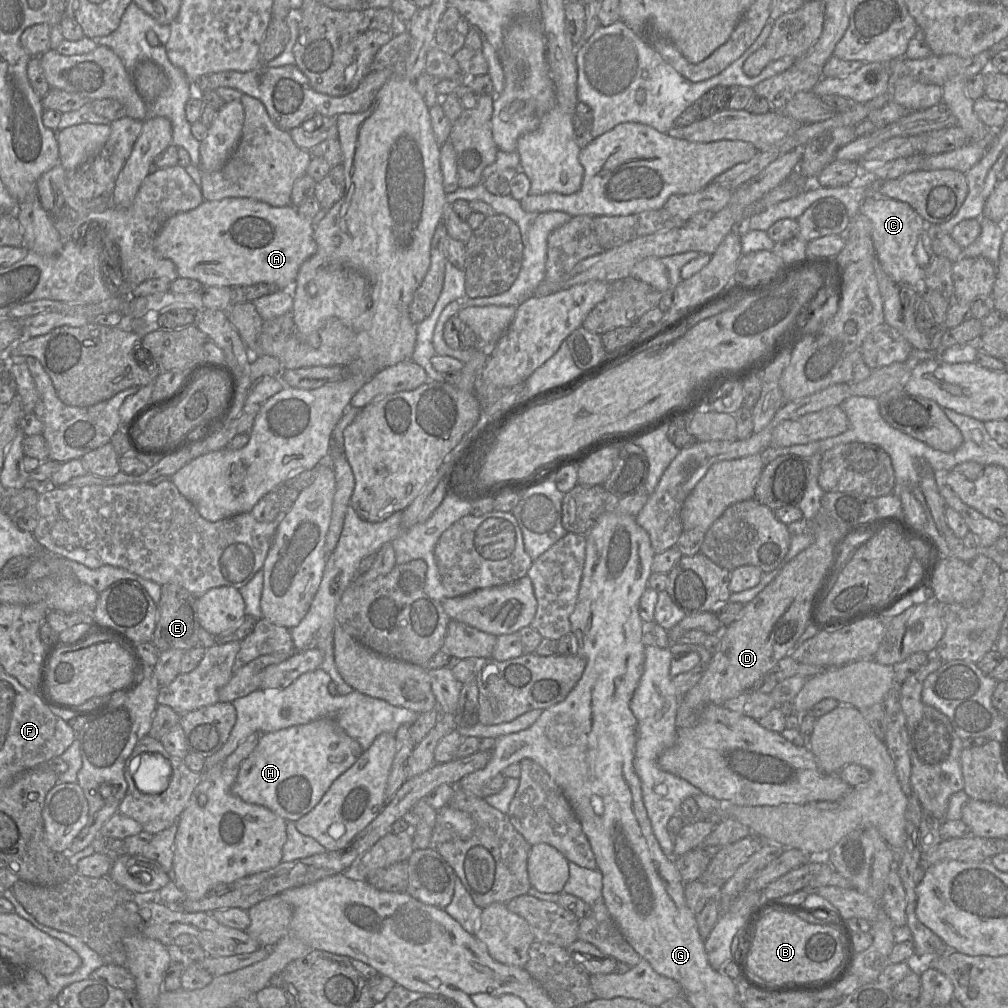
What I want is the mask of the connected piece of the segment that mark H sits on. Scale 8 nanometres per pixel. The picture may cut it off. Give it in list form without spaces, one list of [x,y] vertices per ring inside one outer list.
[[[320,718],[307,724],[265,733],[252,753],[240,764],[231,791],[246,803],[264,806],[287,822],[296,822],[321,801],[332,783],[346,772],[363,752],[361,745],[331,718]]]

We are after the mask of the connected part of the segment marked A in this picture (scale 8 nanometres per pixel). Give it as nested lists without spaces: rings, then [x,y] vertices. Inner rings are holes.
[[[224,198],[220,201],[203,201],[197,208],[174,215],[168,219],[154,240],[154,249],[162,257],[171,260],[177,269],[180,278],[188,278],[199,281],[204,287],[239,287],[251,286],[259,283],[276,285],[280,290],[290,290],[296,281],[301,265],[312,257],[317,251],[314,240],[314,226],[311,221],[299,215],[296,208],[291,205],[285,207],[273,207],[264,202],[251,198]]]

